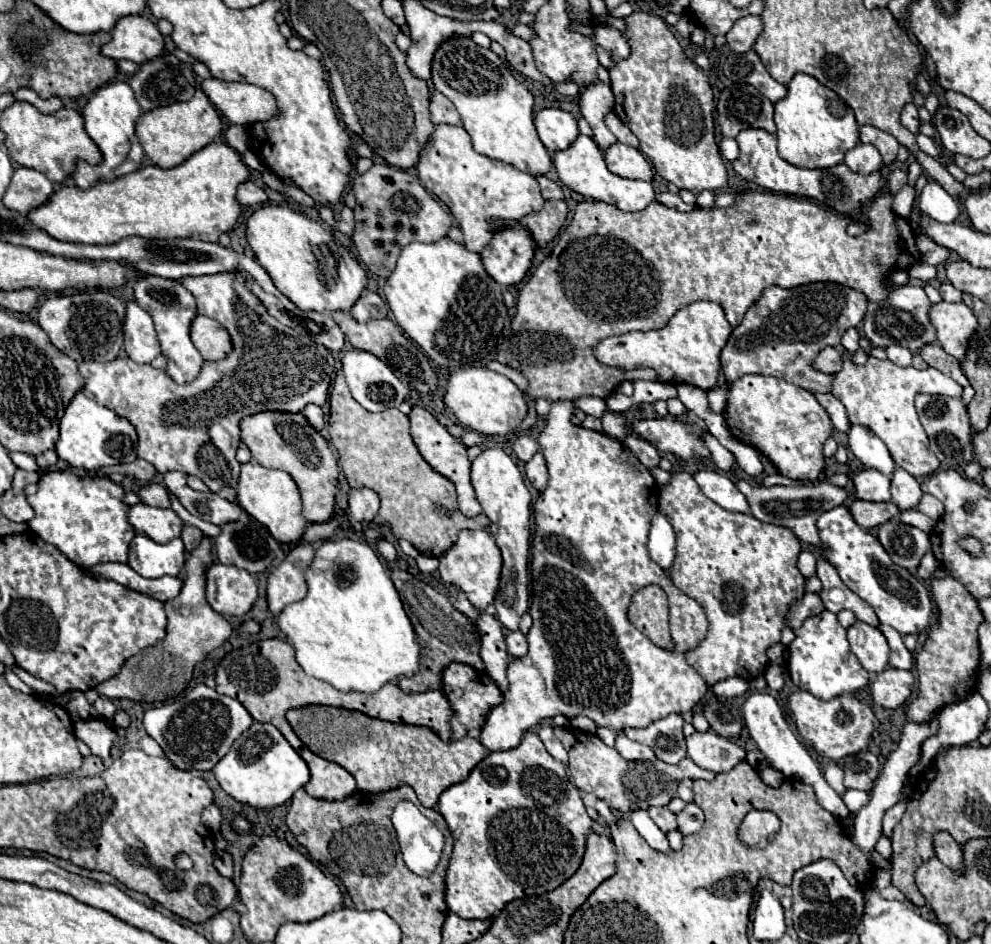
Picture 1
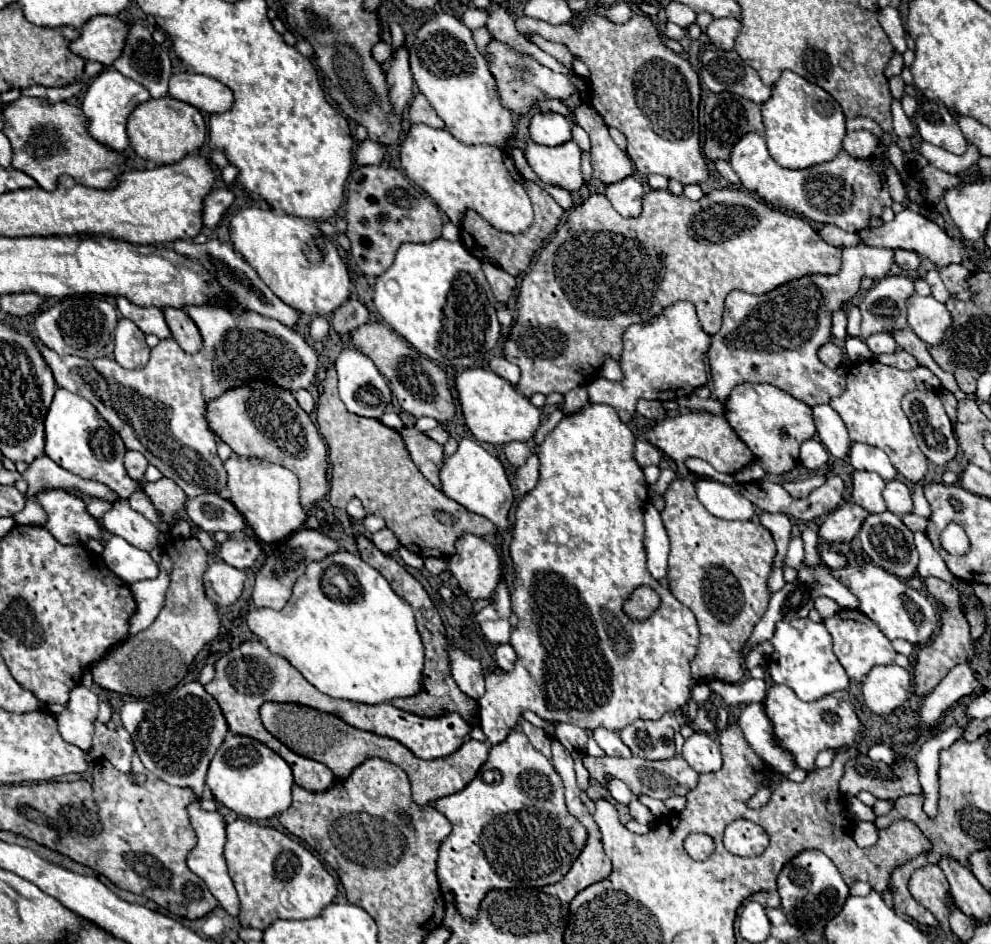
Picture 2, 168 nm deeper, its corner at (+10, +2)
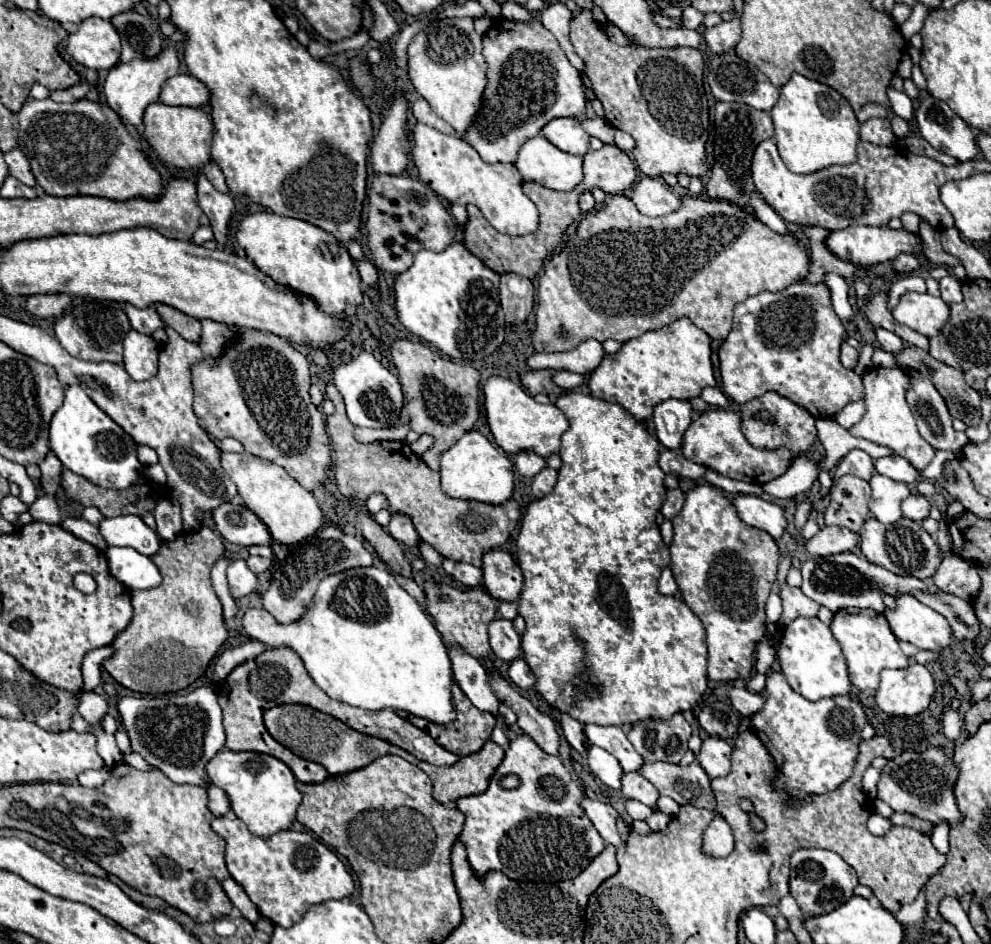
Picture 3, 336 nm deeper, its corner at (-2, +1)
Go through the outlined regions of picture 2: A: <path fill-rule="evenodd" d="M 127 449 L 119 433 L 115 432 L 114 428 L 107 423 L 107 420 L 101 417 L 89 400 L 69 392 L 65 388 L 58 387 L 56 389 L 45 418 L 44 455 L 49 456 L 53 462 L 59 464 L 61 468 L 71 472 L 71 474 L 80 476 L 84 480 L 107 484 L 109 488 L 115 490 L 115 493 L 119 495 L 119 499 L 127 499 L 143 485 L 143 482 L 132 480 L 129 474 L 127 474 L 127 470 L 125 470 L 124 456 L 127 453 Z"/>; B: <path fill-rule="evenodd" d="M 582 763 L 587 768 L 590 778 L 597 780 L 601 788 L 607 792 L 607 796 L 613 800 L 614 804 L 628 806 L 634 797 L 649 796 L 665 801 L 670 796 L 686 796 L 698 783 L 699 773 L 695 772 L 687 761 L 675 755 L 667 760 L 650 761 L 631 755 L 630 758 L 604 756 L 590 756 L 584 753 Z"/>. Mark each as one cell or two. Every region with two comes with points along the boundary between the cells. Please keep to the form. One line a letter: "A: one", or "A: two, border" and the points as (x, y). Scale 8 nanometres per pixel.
A: one
B: two, border (607, 792), (607, 779), (614, 777), (619, 779), (634, 796)

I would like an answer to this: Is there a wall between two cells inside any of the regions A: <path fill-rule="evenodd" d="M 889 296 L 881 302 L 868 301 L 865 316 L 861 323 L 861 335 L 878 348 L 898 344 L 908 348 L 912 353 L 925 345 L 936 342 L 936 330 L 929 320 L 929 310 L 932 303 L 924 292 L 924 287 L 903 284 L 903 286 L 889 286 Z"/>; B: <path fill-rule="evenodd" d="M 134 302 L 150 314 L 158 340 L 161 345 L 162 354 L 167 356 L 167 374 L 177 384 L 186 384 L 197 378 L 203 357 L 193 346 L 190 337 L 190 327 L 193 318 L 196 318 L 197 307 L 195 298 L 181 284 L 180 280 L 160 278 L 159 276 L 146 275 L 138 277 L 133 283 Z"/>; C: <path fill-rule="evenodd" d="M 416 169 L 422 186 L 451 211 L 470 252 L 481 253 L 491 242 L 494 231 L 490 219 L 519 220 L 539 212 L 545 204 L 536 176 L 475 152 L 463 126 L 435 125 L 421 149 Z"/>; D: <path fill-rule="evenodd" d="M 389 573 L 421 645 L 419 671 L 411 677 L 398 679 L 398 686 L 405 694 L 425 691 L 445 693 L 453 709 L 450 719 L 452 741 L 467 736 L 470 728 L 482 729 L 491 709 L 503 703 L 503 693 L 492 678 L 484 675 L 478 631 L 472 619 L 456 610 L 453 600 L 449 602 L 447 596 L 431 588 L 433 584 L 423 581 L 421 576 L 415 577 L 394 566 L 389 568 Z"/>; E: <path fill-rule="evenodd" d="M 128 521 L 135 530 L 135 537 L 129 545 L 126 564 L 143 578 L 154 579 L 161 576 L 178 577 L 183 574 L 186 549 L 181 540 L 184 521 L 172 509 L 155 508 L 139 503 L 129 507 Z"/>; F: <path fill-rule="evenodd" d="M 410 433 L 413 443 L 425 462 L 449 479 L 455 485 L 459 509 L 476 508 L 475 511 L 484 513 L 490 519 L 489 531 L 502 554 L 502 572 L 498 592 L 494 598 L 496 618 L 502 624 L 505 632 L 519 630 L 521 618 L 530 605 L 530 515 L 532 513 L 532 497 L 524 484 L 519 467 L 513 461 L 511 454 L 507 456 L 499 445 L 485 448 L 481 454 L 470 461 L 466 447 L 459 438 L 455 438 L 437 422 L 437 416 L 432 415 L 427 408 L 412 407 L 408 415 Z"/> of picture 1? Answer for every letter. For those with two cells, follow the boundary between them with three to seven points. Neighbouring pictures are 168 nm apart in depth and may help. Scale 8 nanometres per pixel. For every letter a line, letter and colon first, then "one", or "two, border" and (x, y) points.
A: one
B: one
C: one
D: two, border (483, 671), (465, 663), (452, 661), (442, 672), (442, 690)
E: two, border (135, 533), (142, 533), (160, 543), (165, 543), (176, 536), (179, 537)
F: two, border (471, 461), (470, 485), (476, 501), (480, 505), (480, 511)

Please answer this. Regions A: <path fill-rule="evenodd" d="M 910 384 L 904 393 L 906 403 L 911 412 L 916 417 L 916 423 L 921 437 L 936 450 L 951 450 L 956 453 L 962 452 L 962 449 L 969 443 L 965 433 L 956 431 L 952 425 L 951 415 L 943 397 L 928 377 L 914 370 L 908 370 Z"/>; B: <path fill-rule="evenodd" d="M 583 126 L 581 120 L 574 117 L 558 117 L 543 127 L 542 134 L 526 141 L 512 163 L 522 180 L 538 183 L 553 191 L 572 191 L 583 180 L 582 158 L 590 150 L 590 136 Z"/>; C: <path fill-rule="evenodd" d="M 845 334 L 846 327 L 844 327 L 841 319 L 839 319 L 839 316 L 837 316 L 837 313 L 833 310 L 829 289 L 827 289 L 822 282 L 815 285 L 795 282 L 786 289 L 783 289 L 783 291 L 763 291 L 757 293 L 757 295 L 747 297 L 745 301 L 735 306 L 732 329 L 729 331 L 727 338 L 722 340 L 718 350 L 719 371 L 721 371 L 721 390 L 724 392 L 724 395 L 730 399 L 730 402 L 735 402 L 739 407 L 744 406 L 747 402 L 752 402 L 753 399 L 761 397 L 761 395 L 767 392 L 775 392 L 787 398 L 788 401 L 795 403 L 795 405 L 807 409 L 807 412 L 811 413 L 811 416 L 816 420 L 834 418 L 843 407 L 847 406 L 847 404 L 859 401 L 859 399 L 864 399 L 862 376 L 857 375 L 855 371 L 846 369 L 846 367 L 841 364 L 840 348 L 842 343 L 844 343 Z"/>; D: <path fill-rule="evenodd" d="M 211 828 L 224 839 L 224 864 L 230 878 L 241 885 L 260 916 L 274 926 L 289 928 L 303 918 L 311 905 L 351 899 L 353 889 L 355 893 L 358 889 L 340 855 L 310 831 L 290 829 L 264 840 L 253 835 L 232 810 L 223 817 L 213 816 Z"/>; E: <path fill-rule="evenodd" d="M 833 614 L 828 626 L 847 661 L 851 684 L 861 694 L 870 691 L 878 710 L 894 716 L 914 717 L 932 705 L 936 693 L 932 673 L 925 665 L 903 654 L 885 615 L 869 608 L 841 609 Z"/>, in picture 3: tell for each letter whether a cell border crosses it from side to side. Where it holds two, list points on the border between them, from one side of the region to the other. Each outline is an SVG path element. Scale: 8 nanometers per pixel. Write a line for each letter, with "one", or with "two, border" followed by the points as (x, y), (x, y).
A: one
B: two, border (541, 134), (557, 147), (581, 158)
C: one
D: one
E: two, border (911, 660), (902, 668), (886, 668), (879, 675), (879, 684), (872, 694)

